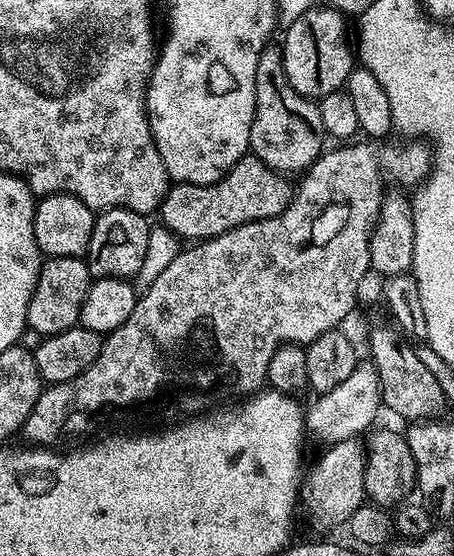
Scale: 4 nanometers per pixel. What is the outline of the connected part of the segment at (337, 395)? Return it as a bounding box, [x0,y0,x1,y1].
[306,361,382,445]

